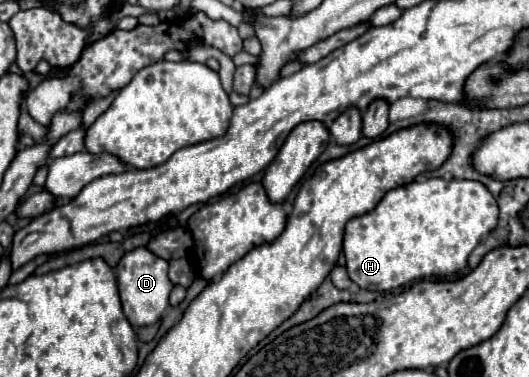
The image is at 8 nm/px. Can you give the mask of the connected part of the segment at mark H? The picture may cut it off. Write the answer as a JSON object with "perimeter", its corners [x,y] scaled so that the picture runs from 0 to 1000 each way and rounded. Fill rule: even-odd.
{"perimeter":[[[809,472],[798,483],[775,483],[767,493],[730,509],[718,541],[688,568],[673,573],[654,594],[650,621],[650,679],[658,732],[688,769],[730,775],[764,759],[779,743],[817,737],[817,732],[854,732],[881,711],[888,668],[919,631],[941,589],[941,541],[922,499],[896,477],[836,477]]]}

